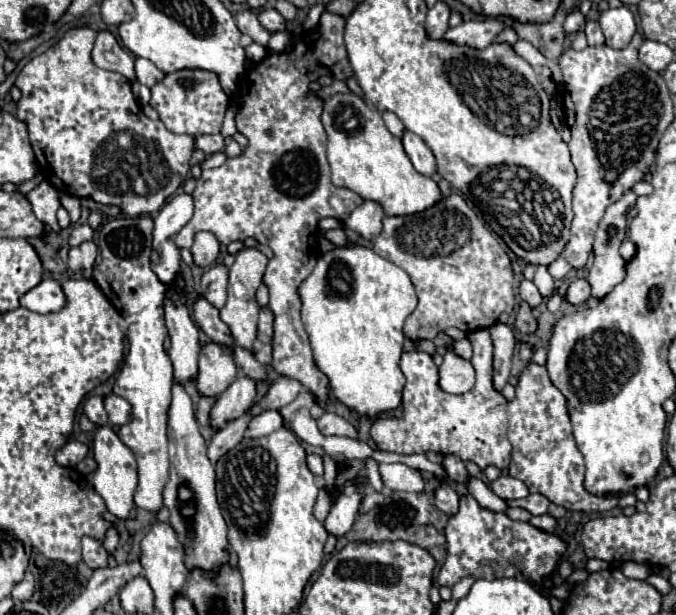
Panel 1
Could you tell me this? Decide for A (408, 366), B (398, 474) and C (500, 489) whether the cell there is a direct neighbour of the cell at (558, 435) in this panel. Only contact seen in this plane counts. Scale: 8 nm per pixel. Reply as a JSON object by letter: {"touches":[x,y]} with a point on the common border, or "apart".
{"A":{"touches":[507,420]},"B":"apart","C":{"touches":[521,481]}}

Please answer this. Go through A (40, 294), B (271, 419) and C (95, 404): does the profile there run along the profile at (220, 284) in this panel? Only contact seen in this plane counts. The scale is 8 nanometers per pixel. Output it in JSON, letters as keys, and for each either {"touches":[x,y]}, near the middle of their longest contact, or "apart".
{"A":"apart","B":"apart","C":"apart"}

